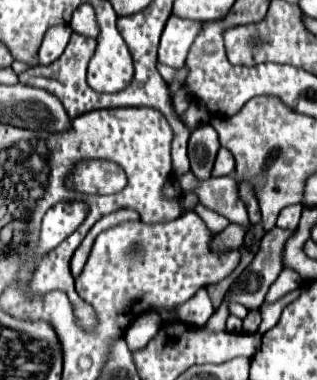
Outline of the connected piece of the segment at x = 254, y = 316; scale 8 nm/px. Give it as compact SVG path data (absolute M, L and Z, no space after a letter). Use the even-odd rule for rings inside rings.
M257 309L249 311L249 315L243 319L243 333L255 333L261 323L261 313Z

